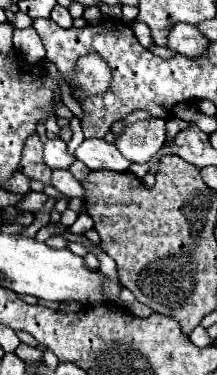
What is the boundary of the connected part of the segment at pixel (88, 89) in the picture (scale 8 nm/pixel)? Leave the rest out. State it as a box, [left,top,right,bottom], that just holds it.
[76,54,110,94]

